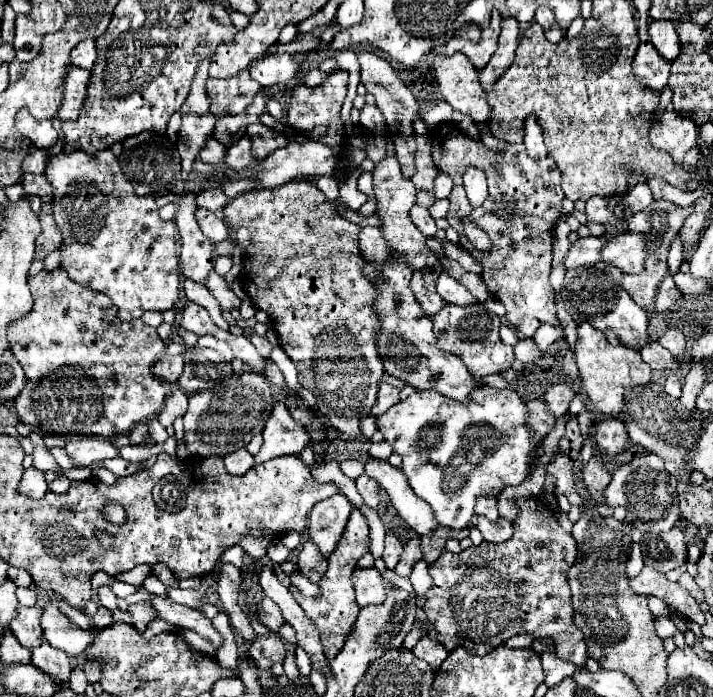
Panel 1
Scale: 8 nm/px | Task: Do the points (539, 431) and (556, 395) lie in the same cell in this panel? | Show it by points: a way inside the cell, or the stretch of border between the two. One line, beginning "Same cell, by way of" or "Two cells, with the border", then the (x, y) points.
Two cells, with the border (543, 398), (548, 402), (548, 409), (550, 409), (550, 411), (557, 418)

